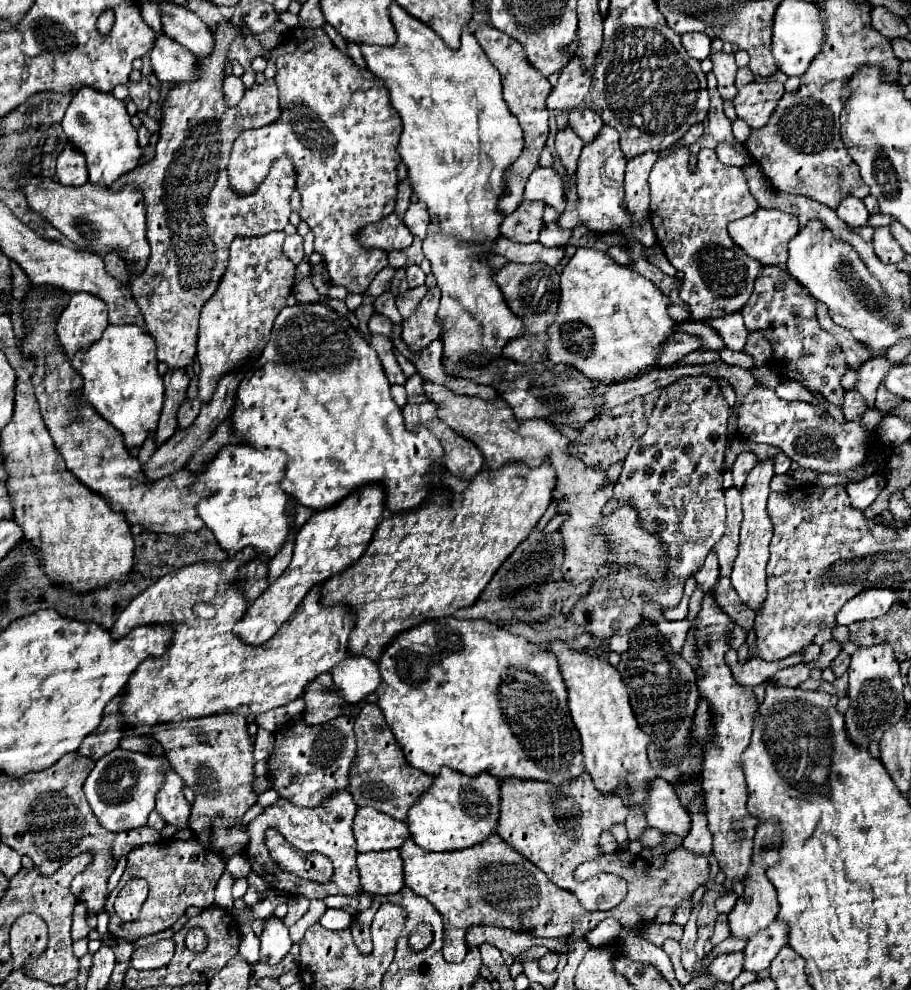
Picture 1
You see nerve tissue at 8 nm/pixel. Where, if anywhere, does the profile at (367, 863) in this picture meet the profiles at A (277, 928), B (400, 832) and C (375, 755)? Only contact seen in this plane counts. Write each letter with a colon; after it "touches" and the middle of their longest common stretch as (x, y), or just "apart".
A: apart
B: touches (378, 851)
C: apart

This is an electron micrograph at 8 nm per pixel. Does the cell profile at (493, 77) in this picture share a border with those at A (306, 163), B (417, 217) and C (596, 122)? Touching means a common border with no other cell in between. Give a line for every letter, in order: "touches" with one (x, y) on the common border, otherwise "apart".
A: touches (393, 107)
B: touches (429, 215)
C: apart

